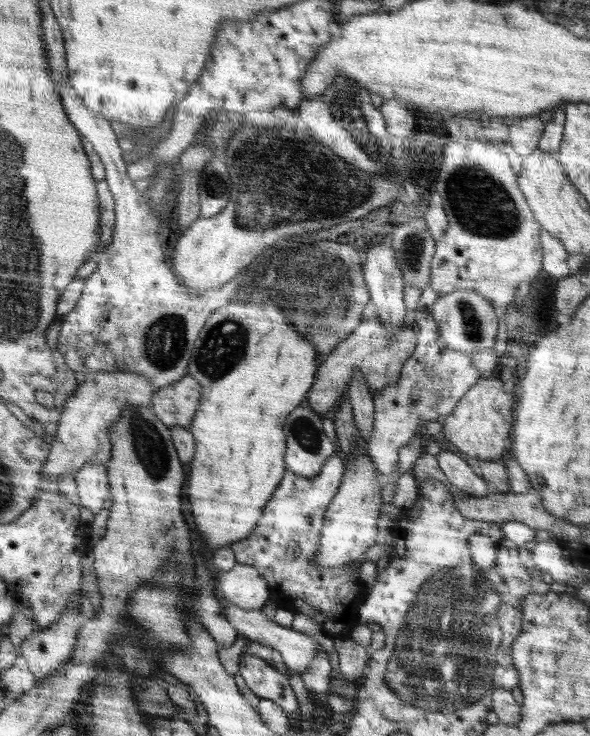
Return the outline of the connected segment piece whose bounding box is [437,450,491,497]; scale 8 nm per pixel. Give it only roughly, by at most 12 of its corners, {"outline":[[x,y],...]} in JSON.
{"outline":[[441,450],[437,461],[457,492],[472,497],[491,493],[454,451]]}

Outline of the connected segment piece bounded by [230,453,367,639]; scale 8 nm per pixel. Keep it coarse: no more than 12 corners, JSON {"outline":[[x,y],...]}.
{"outline":[[287,470],[236,563],[277,608],[351,638],[367,596],[353,562],[315,565],[345,471]]}

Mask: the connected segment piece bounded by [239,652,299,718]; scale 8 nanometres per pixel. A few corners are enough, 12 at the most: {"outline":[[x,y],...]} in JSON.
{"outline":[[244,652],[239,674],[257,697],[289,717],[298,701],[288,676]]}

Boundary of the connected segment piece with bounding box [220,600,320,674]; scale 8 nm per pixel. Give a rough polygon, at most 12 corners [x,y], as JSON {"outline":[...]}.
{"outline":[[221,600],[230,626],[274,648],[299,674],[320,647],[314,637],[276,624],[261,609]]}

